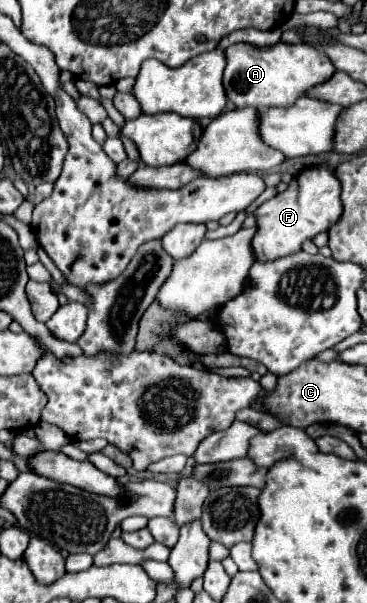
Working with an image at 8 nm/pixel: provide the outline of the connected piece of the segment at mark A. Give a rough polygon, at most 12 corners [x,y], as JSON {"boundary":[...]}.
{"boundary":[[306,43],[226,51],[236,107],[288,107],[336,69]]}

